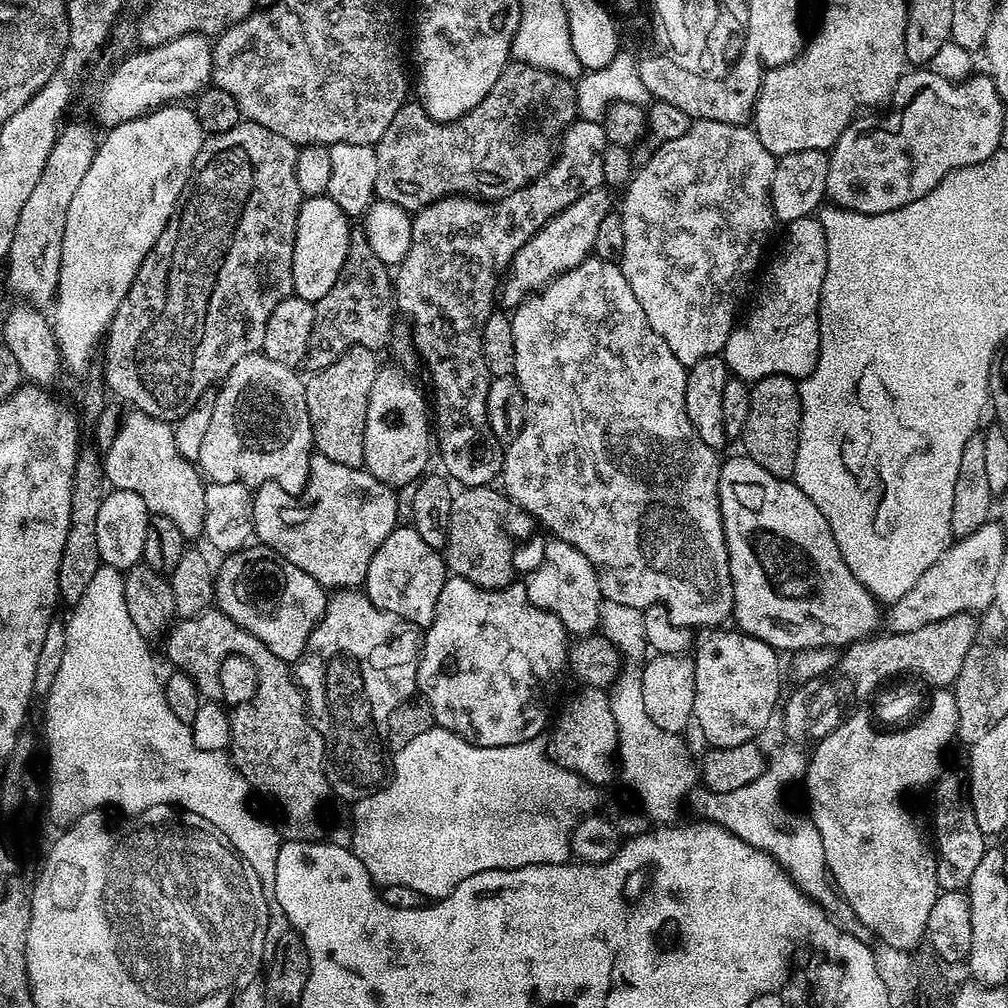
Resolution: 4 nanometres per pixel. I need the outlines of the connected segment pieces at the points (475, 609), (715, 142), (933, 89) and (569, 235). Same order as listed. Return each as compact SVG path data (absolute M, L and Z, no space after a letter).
M449 575L447 582L442 586L442 594L438 594L438 606L436 607L436 613L434 614L434 622L428 629L423 633L422 636L422 647L420 649L420 661L416 667L416 687L418 689L419 695L427 702L432 711L432 719L435 721L439 727L450 730L456 736L462 737L463 740L467 740L470 744L477 744L479 748L493 748L494 746L514 746L515 744L521 744L527 740L535 740L541 734L540 731L547 729L550 724L550 714L548 718L548 711L552 708L552 691L556 688L556 675L561 671L565 671L566 665L568 663L568 645L570 643L570 634L562 626L562 622L554 614L550 614L546 610L542 610L538 606L532 604L530 598L528 597L528 589L523 583L513 582L505 585L504 588L480 588L474 582L469 580L464 580L461 576Z
M693 120L684 134L655 149L657 152L637 167L623 189L624 201L619 201L618 211L622 218L622 231L625 235L625 245L622 246L622 254L619 258L619 266L622 274L626 274L626 282L630 282L630 290L634 290L634 298L642 306L642 314L646 314L646 322L650 322L652 329L670 346L674 358L686 366L694 362L702 362L707 356L720 356L724 351L727 339L733 328L738 323L736 311L740 308L740 299L748 288L748 279L756 272L760 264L760 255L772 236L772 227L777 227L778 221L772 212L771 206L771 179L774 178L774 170L777 157L762 146L762 142L756 137L751 127L743 124L727 124L726 122L710 122L709 120Z
M929 70L905 71L903 78L898 82L898 86L893 90L892 99L887 107L877 111L875 114L857 115L856 119L846 126L844 133L836 139L835 146L827 153L829 169L826 171L824 195L835 207L846 208L851 212L886 214L887 212L898 210L902 206L906 206L910 202L925 196L952 169L965 168L992 156L1001 147L1000 135L1003 133L1003 126L1006 123L1004 110L1006 110L1005 105L1000 101L998 90L995 89L995 84L988 74L982 74L982 76L973 74L967 80L947 80Z
M605 187L591 188L584 192L576 202L553 216L517 250L509 264L509 270L498 286L498 300L502 305L515 308L535 291L539 291L553 277L580 264L591 255L595 234L599 223L606 218L614 206Z

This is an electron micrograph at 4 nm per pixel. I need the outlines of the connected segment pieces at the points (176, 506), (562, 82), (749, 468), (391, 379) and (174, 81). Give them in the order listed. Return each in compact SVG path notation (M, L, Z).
M129 411L123 417L117 437L111 442L108 449L103 453L104 479L113 489L121 488L130 490L146 502L149 513L157 516L168 516L178 530L182 530L185 541L192 542L195 536L199 537L204 531L204 501L205 477L199 467L193 461L185 458L178 450L175 436L172 433L173 425L159 416L147 416L144 412Z
M519 62L509 63L504 69L504 73L498 78L498 82L494 82L494 86L490 90L490 94L486 94L486 98L482 98L482 102L478 102L478 106L474 106L474 110L470 110L466 115L459 116L456 120L451 120L445 124L440 120L431 120L426 114L423 104L419 102L406 102L398 110L398 114L394 114L394 119L390 121L390 126L386 126L386 134L382 134L382 138L374 146L377 154L378 172L375 188L375 195L381 200L389 200L398 206L402 206L410 214L415 214L424 208L427 204L433 204L434 201L440 200L443 196L451 196L453 194L475 194L479 199L489 202L499 199L496 188L492 188L492 180L488 180L488 172L496 172L496 176L500 176L500 172L512 172L512 184L516 188L524 188L525 185L531 183L548 167L550 163L550 152L548 156L548 139L555 137L569 123L570 117L574 112L574 88L565 77L555 76L552 72L546 70L538 70L538 66L530 66Z
M747 454L739 455L721 463L718 478L720 517L734 588L732 616L736 620L735 627L787 654L807 648L844 650L853 641L871 637L882 624L881 605L868 593L866 586L850 574L850 566L846 566L838 550L838 542L834 542L830 522L822 518L822 510L818 510L791 479L762 470L762 466Z
M381 367L376 373L374 378L374 386L370 386L370 398L368 399L368 405L366 406L366 438L364 439L364 467L368 469L370 474L374 474L374 478L378 478L378 482L388 485L393 490L401 490L407 486L415 485L421 477L425 475L428 467L428 444L430 448L430 404L424 396L420 393L419 388L408 378L407 374L399 367L396 368L384 368Z
M193 32L190 36L179 36L157 48L139 50L126 57L96 96L95 123L104 124L105 129L117 128L122 122L144 115L161 102L178 102L184 98L182 96L192 98L203 92L212 80L212 45L209 37Z

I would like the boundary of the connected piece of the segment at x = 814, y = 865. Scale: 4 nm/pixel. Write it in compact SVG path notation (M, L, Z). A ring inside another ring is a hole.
M795 743L786 744L785 748L767 757L764 769L754 782L729 792L710 792L700 786L688 795L686 804L700 815L697 817L701 821L720 824L726 831L742 838L742 842L773 856L801 892L816 901L825 912L836 914L842 908L842 900L830 883L826 850L822 850L822 834L818 834L811 818L791 812L780 801L784 796L784 784L790 783L795 776L803 777L806 772L805 753L803 756Z

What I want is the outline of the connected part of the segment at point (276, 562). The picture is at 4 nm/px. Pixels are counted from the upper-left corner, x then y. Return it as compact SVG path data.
M259 542L247 548L241 548L238 552L227 553L221 560L224 561L215 569L215 607L224 612L243 630L249 631L255 638L258 638L258 641L264 643L266 649L276 654L278 658L287 662L299 660L314 626L318 626L328 605L329 593L326 589L314 578L310 578L306 570L298 570L294 562L286 562L273 548L265 548Z

